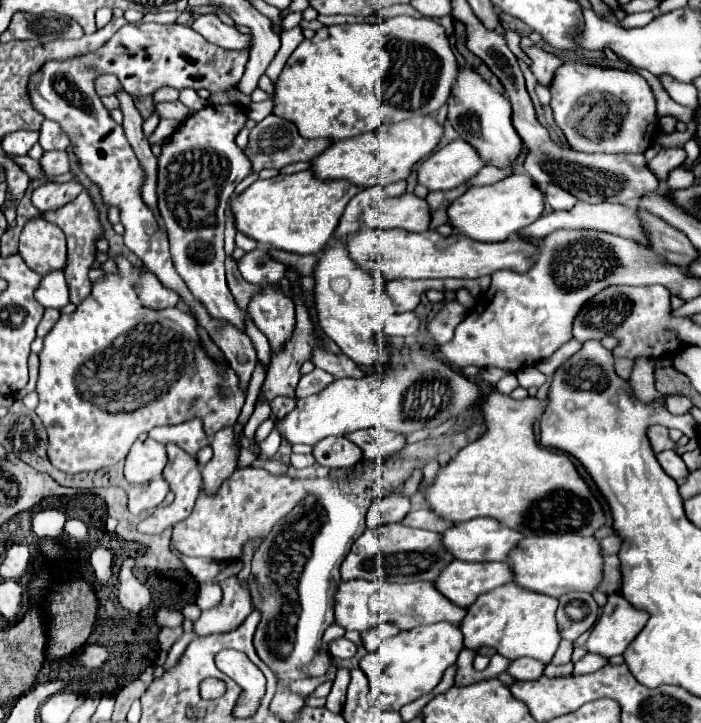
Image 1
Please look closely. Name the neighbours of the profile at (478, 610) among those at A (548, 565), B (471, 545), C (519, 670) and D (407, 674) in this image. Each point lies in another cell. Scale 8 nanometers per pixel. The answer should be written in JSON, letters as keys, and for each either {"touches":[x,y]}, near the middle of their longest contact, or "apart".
{"A":{"touches":[534,591]},"B":"apart","C":{"touches":[529,657]},"D":{"touches":[462,637]}}

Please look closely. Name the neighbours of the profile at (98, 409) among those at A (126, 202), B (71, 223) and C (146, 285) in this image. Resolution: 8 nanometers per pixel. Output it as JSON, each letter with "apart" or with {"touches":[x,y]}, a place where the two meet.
{"A":{"touches":[235,372]},"B":{"touches":[88,295]},"C":{"touches":[147,304]}}

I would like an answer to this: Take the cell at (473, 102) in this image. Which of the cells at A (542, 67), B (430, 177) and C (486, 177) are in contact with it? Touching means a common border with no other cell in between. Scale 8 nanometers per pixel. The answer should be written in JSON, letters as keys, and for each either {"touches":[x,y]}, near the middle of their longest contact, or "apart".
{"A":"apart","B":{"touches":[474,148]},"C":{"touches":[498,167]}}

